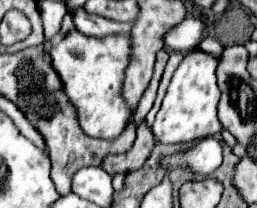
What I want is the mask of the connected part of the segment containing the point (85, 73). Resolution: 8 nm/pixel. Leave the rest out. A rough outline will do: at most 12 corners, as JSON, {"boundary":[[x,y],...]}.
{"boundary":[[70,29],[52,65],[90,137],[114,139],[128,35]]}

